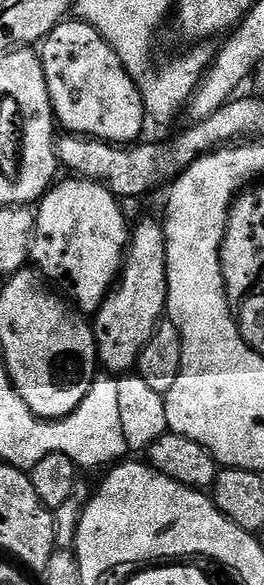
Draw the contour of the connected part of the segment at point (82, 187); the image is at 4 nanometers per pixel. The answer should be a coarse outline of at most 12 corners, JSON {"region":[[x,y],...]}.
{"region":[[99,180],[53,183],[28,258],[81,313],[120,279],[130,223]]}

